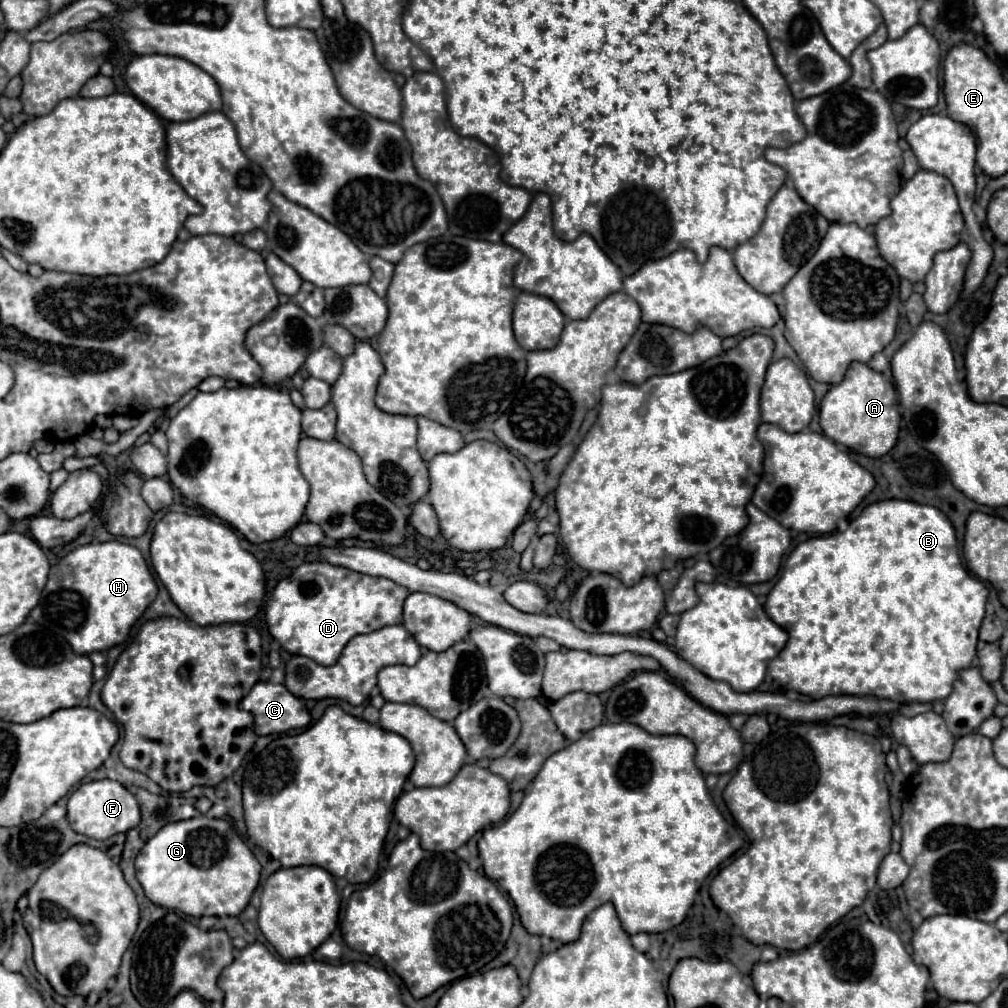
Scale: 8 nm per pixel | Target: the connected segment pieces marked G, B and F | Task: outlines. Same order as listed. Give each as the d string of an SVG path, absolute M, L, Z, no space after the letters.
M196 816L190 820L170 822L162 832L150 838L140 854L136 856L136 878L142 884L148 900L166 910L178 910L186 916L202 918L202 916L238 916L250 902L258 880L260 880L260 864L250 852L250 848L240 840L240 836L232 830L228 820Z
M882 500L876 504L870 504L862 510L858 518L854 518L844 532L834 532L826 536L810 538L794 548L794 552L787 556L788 560L780 571L776 586L770 590L766 600L766 614L788 632L786 648L768 664L768 674L786 690L796 690L800 694L812 696L814 700L826 698L826 696L872 696L880 700L892 700L900 704L910 702L936 702L950 696L950 688L954 680L958 678L958 672L972 666L972 660L976 658L976 644L978 644L978 628L982 624L984 612L986 612L986 600L988 590L972 572L966 570L966 566L960 560L958 554L958 540L952 522L934 506L926 504L914 504L910 500Z
M96 780L82 784L78 790L74 790L68 798L68 820L70 826L84 836L106 840L114 834L128 832L140 824L140 808L136 798L114 780Z

